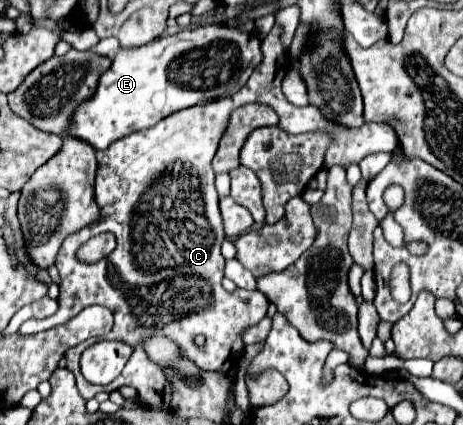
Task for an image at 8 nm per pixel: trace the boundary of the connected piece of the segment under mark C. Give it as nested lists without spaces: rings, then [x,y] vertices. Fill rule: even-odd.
[[[277,23],[269,33],[269,39],[263,43],[261,53],[261,63],[235,95],[177,111],[161,119],[157,125],[135,131],[133,135],[111,143],[105,151],[95,153],[99,165],[95,177],[95,201],[101,207],[101,219],[69,235],[59,251],[59,311],[49,319],[29,319],[19,327],[19,335],[33,335],[69,323],[89,305],[103,305],[113,311],[113,329],[103,339],[123,341],[133,347],[133,353],[115,381],[109,385],[93,385],[81,375],[79,357],[97,339],[87,339],[71,347],[65,353],[65,359],[67,369],[77,379],[81,397],[91,399],[99,391],[115,391],[123,385],[131,385],[149,407],[169,409],[171,383],[167,383],[163,371],[147,359],[141,347],[143,335],[169,335],[199,367],[205,367],[207,371],[231,371],[233,363],[239,361],[243,347],[239,331],[265,317],[269,301],[261,291],[237,288],[229,292],[221,285],[225,269],[221,243],[225,241],[225,233],[217,207],[219,201],[211,159],[233,109],[247,103],[265,103],[277,111],[279,127],[287,133],[325,131],[331,135],[329,149],[325,151],[325,167],[328,169],[333,165],[347,167],[359,163],[371,153],[393,151],[399,145],[399,139],[389,125],[365,123],[359,129],[347,129],[323,119],[317,107],[291,105],[281,93],[281,81],[287,73],[287,53],[283,51],[281,27]],[[105,231],[117,237],[117,249],[95,265],[79,263],[75,257],[77,249],[89,237]],[[195,335],[207,337],[203,349],[193,343]]]

